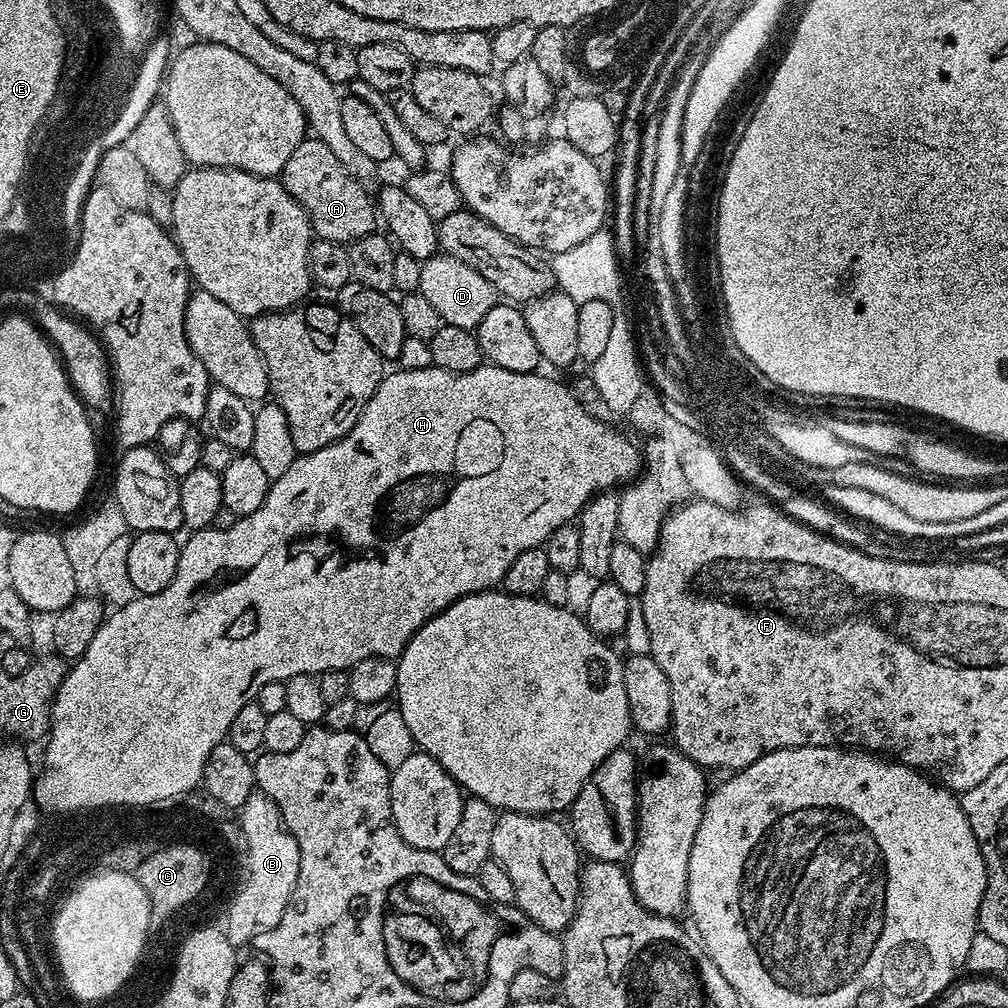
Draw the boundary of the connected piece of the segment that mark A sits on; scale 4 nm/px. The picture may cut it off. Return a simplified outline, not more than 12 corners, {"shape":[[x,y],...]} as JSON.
{"shape":[[315,138],[278,179],[319,239],[377,231],[369,189]]}

